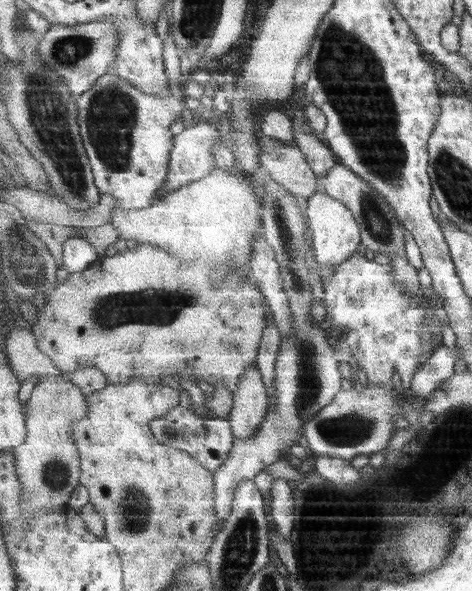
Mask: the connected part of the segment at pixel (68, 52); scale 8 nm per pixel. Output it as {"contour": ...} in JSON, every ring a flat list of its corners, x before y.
{"contour":[[109,18,72,26,53,24,39,43,41,57,64,79,73,97,78,97,91,90,106,73,113,71,121,34,120,29]]}

